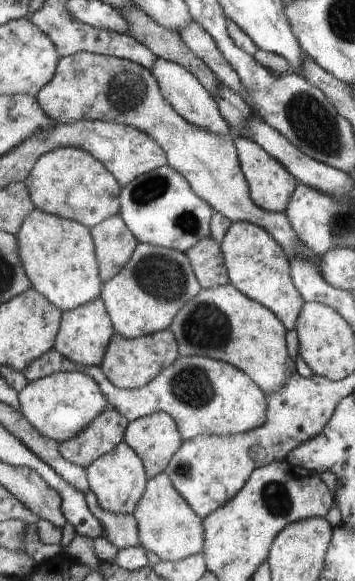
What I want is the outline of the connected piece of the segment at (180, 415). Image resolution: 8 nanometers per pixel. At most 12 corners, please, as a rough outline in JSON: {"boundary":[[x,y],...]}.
{"boundary":[[55,347],[29,382],[80,371],[129,421],[165,412],[184,440],[267,421],[267,394],[243,370],[184,357],[139,389]]}

